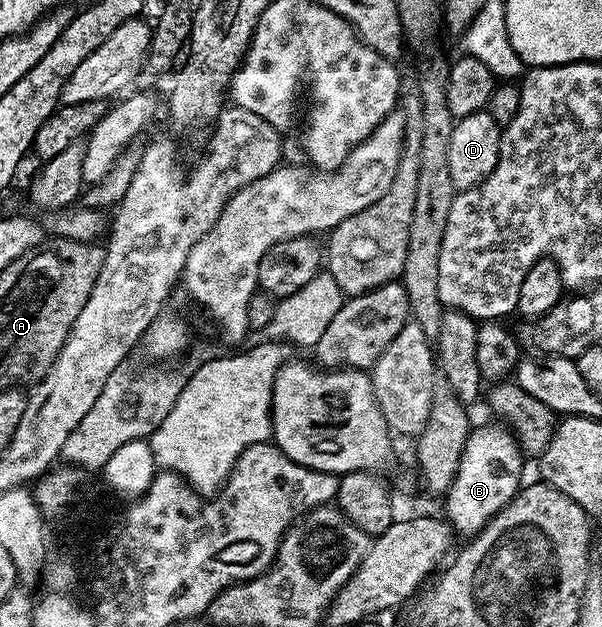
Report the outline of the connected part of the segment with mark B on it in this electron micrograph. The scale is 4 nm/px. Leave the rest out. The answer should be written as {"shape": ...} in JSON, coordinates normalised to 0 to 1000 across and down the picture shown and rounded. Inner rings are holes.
{"shape":[[[791,679],[776,695],[756,766],[739,791],[739,826],[761,852],[764,847],[766,852],[776,853],[769,856],[794,853],[797,844],[862,785],[870,769],[872,727],[862,718],[854,694],[841,679],[821,679]]]}

